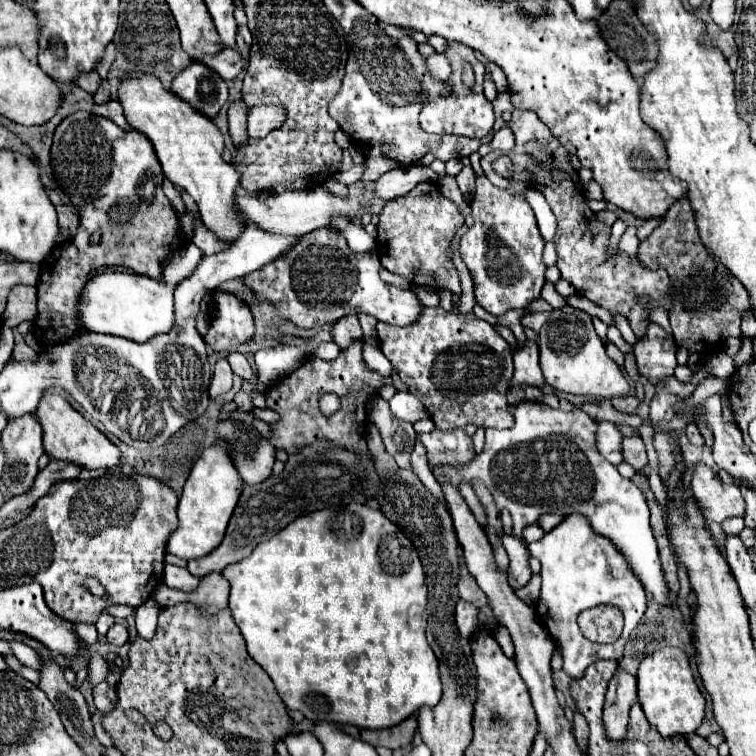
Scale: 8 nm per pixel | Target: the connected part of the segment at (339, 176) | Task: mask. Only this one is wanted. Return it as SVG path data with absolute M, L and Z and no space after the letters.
M360 164L360 166L352 166L352 170L348 170L348 172L336 172L332 178L334 178L336 182L340 182L340 184L350 186L350 184L354 184L356 180L360 180L362 170L364 170L364 164Z

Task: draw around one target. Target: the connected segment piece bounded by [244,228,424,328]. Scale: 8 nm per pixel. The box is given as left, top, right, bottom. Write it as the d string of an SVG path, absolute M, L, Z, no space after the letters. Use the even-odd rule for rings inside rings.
M320 228L302 236L292 250L276 258L274 262L262 266L260 270L248 274L244 284L254 292L272 302L284 320L300 328L324 326L326 322L336 322L346 314L366 312L376 320L392 326L412 326L424 312L414 290L402 290L398 286L386 284L378 276L380 260L370 254L352 252L338 232L330 228ZM308 272L332 272L332 274L308 274Z

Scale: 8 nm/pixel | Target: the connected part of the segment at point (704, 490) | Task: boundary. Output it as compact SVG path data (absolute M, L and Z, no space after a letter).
M698 464L692 476L692 494L698 500L704 516L722 524L726 518L744 518L746 504L736 484L724 484L708 466Z

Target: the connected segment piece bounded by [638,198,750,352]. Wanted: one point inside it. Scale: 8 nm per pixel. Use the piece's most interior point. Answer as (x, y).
(708, 301)

